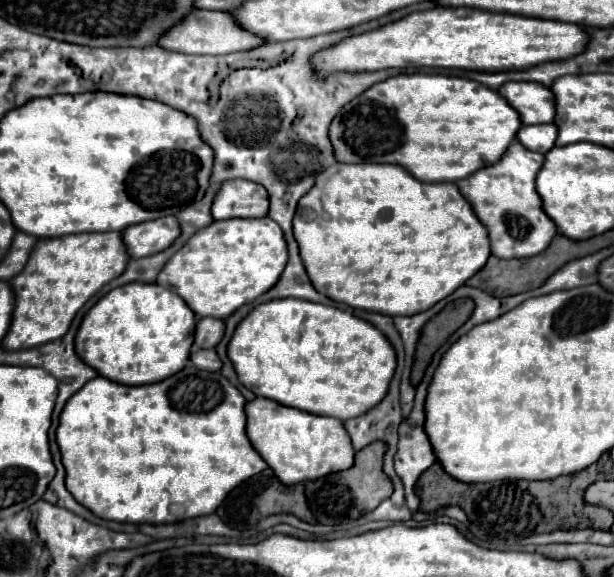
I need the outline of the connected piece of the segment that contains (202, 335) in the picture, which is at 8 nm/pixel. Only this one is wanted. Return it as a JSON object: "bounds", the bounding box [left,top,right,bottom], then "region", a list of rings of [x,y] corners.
{"bounds":[195,320,225,348],"region":[[[199,320],[195,328],[195,348],[215,348],[225,334],[223,320]]]}

